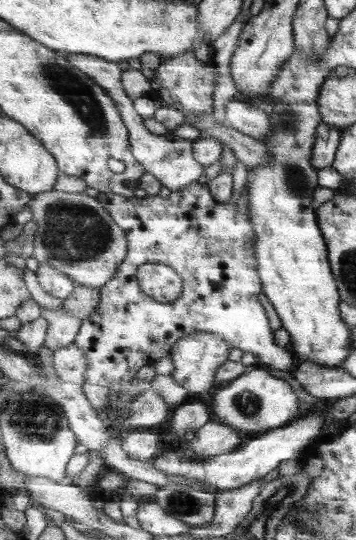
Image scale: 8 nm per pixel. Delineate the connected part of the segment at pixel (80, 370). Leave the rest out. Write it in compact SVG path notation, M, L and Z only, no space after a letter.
M75 343L65 349L54 351L52 364L52 369L61 382L78 384L79 386L86 383L89 361L87 361L87 355Z

